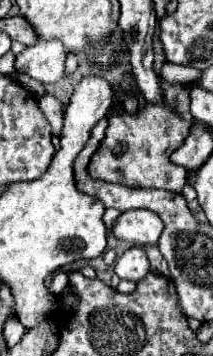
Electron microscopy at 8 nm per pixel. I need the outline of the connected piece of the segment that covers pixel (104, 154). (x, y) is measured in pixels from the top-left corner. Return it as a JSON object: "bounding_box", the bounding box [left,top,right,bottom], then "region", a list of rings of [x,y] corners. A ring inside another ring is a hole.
{"bounding_box":[89,82,193,192],"region":[[[159,82],[163,90],[161,104],[145,102],[143,108],[129,114],[119,108],[117,114],[109,116],[109,128],[97,152],[89,162],[89,174],[97,180],[117,182],[123,186],[135,188],[161,188],[169,192],[181,192],[187,182],[187,170],[171,162],[171,152],[183,144],[189,136],[193,116],[189,112],[189,92],[187,84],[169,84]]]}

